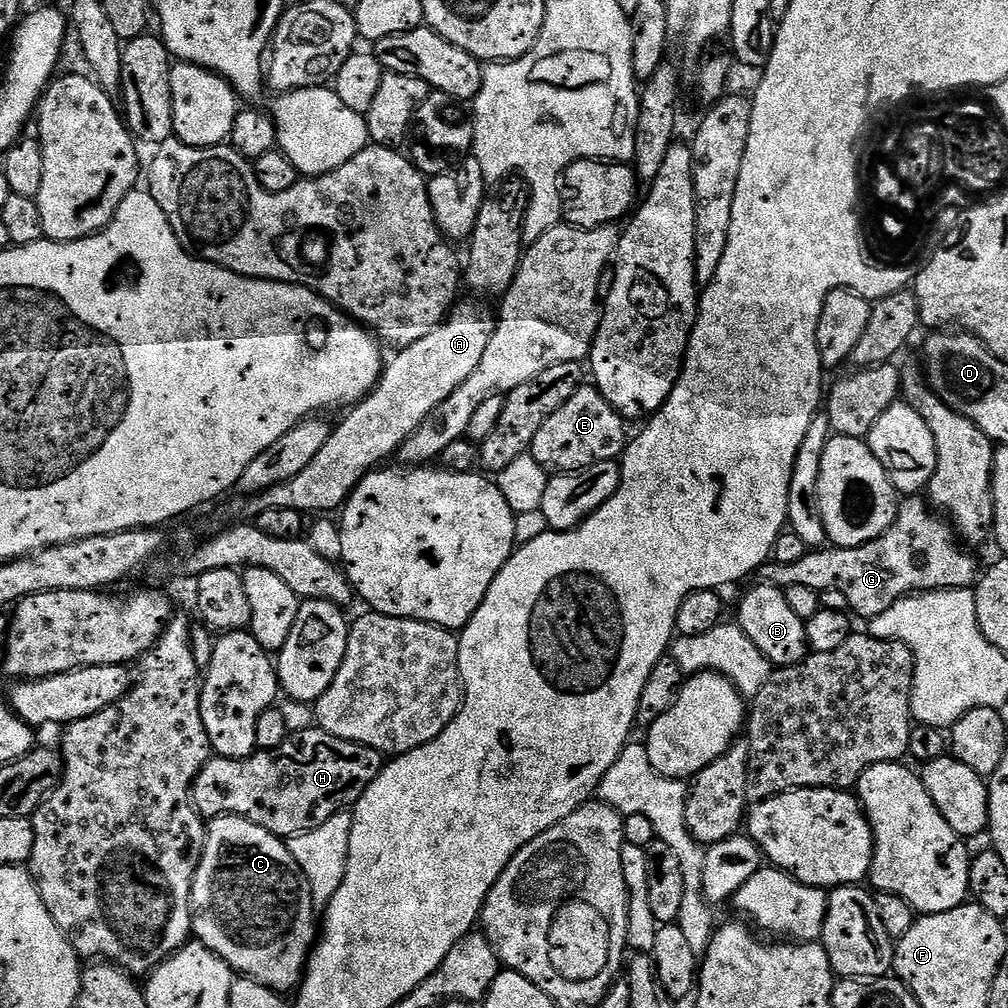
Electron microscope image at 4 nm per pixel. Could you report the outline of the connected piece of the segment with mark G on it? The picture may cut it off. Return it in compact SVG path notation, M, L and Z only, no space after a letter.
M927 499L905 500L908 501L896 509L896 520L878 538L857 548L821 546L793 564L769 562L759 569L759 579L782 589L810 586L810 590L821 594L837 592L849 604L847 607L863 618L890 610L894 602L906 596L938 592L942 588L972 588L978 579L976 560L958 539L956 529L943 515L933 511Z

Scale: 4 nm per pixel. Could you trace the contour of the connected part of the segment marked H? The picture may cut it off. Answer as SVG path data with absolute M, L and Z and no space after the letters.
M319 726L311 727L289 735L282 746L258 750L245 760L213 755L192 784L192 805L205 818L241 816L281 838L314 830L326 818L351 809L378 778L386 757L373 748L334 738Z

